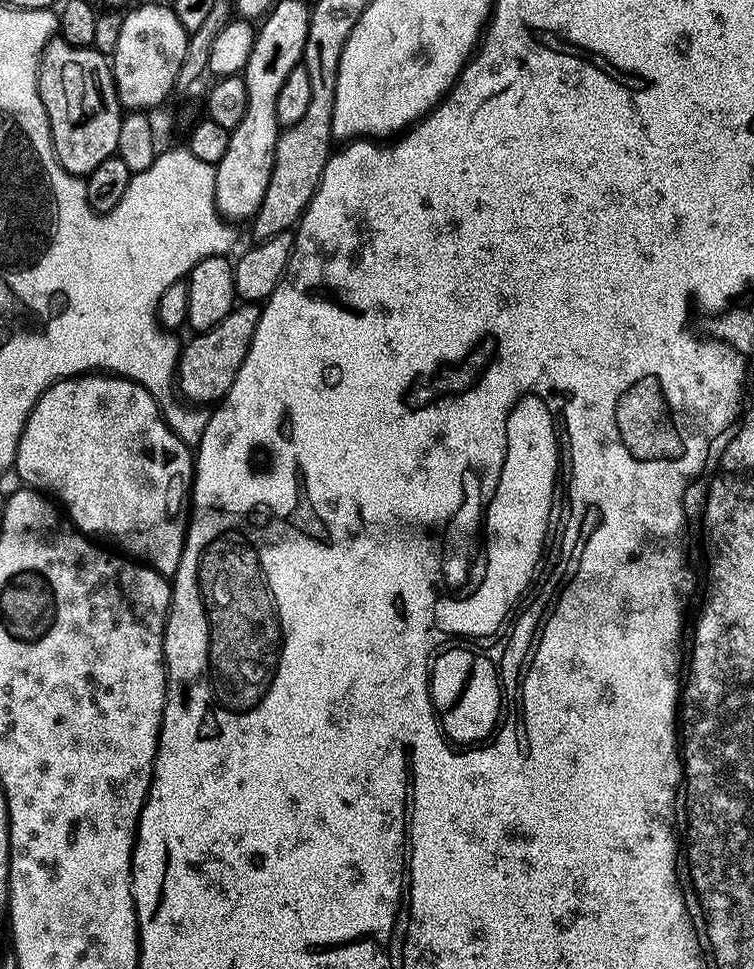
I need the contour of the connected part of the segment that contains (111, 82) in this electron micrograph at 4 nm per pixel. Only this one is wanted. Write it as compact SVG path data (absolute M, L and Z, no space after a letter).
M62 39L49 44L40 60L40 97L46 106L50 118L52 141L56 147L56 156L60 165L71 174L87 178L102 166L102 162L113 159L118 153L118 138L122 138L122 126L126 109L120 104L120 95L116 89L116 75L112 73L109 57L96 52L95 48L75 48Z

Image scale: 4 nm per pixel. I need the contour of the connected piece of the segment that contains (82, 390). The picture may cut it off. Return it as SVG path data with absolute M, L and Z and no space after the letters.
M89 374L74 376L71 380L60 380L34 406L30 418L26 422L26 430L20 439L18 454L16 455L15 475L20 475L20 484L34 492L42 492L53 501L64 503L63 511L67 519L74 525L76 531L84 533L89 538L105 536L108 540L116 540L115 547L121 553L143 562L163 576L175 578L180 569L184 547L188 541L188 525L190 523L190 509L192 506L192 486L196 483L196 462L194 452L189 445L180 441L164 421L160 413L158 402L135 379L123 376L109 376L107 374Z

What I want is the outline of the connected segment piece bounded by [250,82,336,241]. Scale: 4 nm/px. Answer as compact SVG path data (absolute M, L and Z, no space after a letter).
M317 82L314 86L314 98L310 101L310 111L306 113L306 118L302 118L298 126L281 131L274 162L274 174L270 178L270 190L266 190L266 198L258 210L256 219L250 224L257 241L278 238L278 234L293 231L306 214L322 182L322 174L334 152L332 119L334 118L335 101L335 83Z

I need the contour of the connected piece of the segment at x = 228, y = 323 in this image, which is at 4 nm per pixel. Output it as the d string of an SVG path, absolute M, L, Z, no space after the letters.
M241 303L233 308L223 322L214 326L212 332L193 335L193 340L183 345L178 367L178 392L189 405L216 406L230 394L254 346L254 334L258 334L261 311L261 305Z

